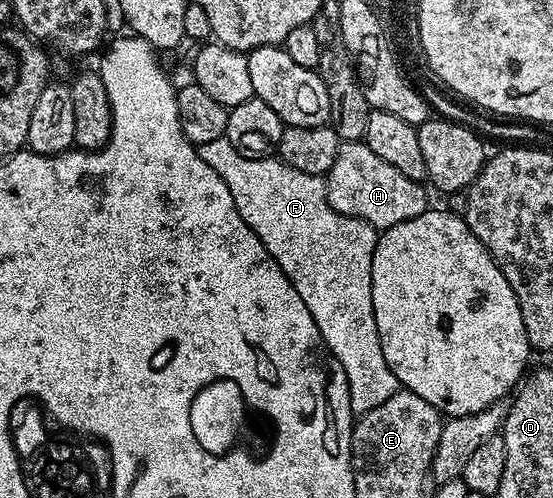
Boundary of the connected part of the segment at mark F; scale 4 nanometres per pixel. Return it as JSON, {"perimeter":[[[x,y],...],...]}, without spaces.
{"perimeter":[[[224,138],[197,145],[197,150],[203,165],[220,174],[224,186],[228,186],[228,194],[232,194],[232,202],[236,202],[240,218],[244,218],[256,238],[264,242],[264,250],[268,250],[280,270],[284,270],[296,294],[304,298],[304,306],[308,306],[308,314],[312,314],[312,322],[316,322],[328,350],[336,362],[344,366],[350,408],[355,417],[368,414],[368,410],[376,410],[380,402],[388,402],[392,394],[400,391],[400,385],[388,362],[384,362],[384,350],[380,350],[380,334],[376,330],[376,314],[372,310],[372,254],[378,245],[379,229],[360,218],[332,210],[323,177],[304,174],[304,170],[296,170],[277,158],[245,156]]]}

